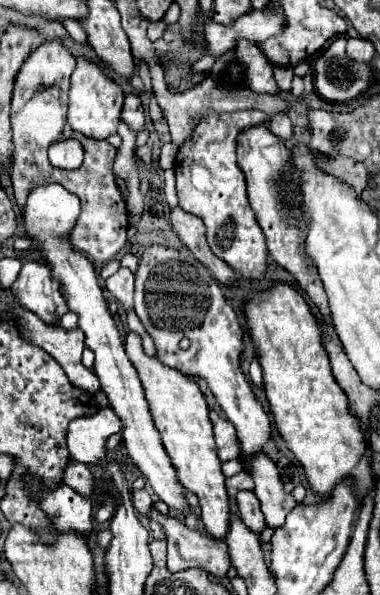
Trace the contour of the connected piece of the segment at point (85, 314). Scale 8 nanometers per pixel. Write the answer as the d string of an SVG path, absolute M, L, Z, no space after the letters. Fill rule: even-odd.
M41 184L29 190L27 202L21 214L23 214L23 224L25 224L29 240L37 246L39 256L49 266L55 280L59 280L61 292L67 300L69 310L75 312L79 318L77 326L85 334L85 344L87 348L95 352L93 370L101 380L101 390L107 394L113 412L121 418L123 442L125 442L129 456L133 458L133 462L137 464L145 480L151 484L153 492L169 506L169 510L175 510L177 514L187 516L189 512L193 512L193 508L189 506L187 492L183 484L177 480L177 470L173 468L173 462L169 460L161 444L161 436L153 424L149 402L145 400L145 390L143 390L139 372L129 360L129 356L125 354L117 324L109 312L109 304L97 282L95 266L89 258L85 258L81 252L71 248L69 236L71 236L71 230L75 228L79 212L81 212L81 204L73 192L65 190L61 184Z

